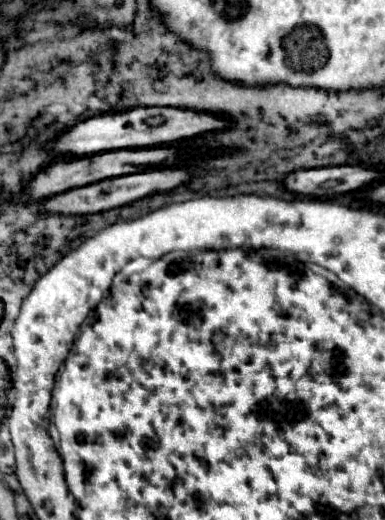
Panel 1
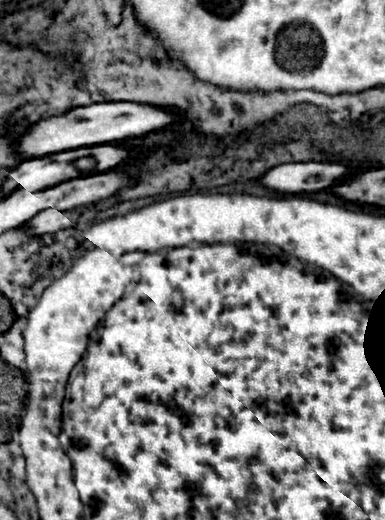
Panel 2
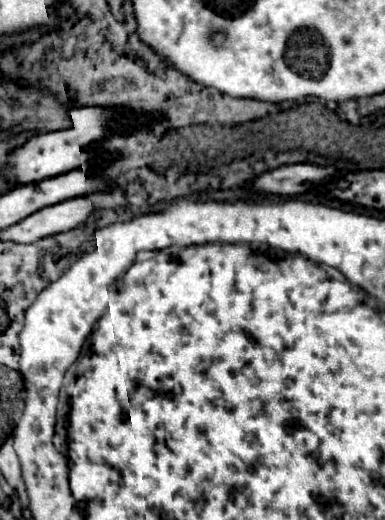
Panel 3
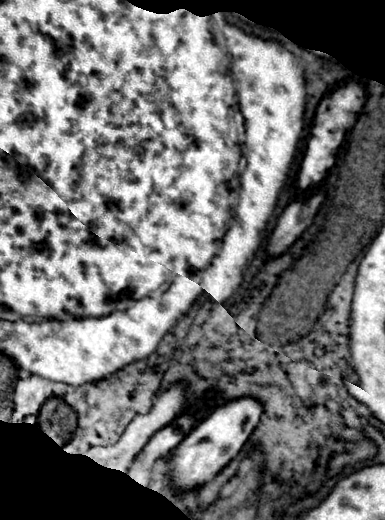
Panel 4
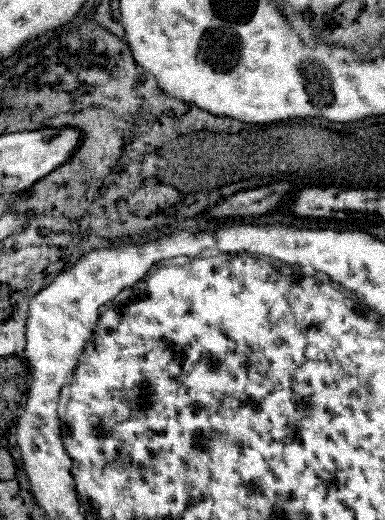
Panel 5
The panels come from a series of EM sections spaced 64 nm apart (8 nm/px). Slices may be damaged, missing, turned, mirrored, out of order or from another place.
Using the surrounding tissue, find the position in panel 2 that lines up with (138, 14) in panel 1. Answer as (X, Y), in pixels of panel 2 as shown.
(129, 7)

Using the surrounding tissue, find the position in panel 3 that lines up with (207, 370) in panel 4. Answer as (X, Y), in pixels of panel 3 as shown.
(96, 179)

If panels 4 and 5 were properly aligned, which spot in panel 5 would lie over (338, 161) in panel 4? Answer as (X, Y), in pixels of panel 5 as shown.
(346, 180)

